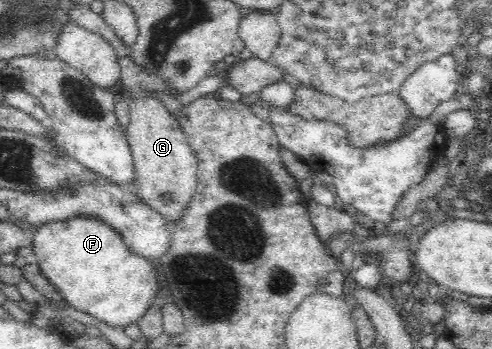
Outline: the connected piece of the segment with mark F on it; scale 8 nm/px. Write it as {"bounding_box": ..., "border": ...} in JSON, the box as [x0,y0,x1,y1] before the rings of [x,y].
{"bounding_box":[30,218,158,329],"border":[[[74,218],[67,223],[45,223],[36,228],[30,239],[30,246],[33,260],[38,265],[41,275],[60,292],[62,301],[81,313],[95,317],[107,327],[125,329],[133,323],[138,324],[155,298],[158,289],[155,282],[156,272],[149,259],[133,255],[126,248],[121,236],[102,221]]]}

